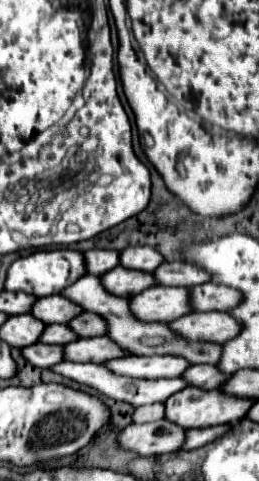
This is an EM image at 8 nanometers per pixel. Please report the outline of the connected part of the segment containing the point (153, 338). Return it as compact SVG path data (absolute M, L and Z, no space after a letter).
M85 275L77 283L69 285L61 295L71 299L73 303L81 305L85 311L93 311L93 313L99 313L101 317L105 317L107 325L109 325L107 335L133 355L179 355L195 365L197 363L215 365L215 361L221 357L221 345L213 345L209 341L189 341L189 339L181 337L179 333L173 333L173 329L169 329L167 323L137 321L137 317L133 317L133 313L129 309L131 299L127 299L127 297L123 299L123 297L117 297L117 295L105 291L99 277Z

